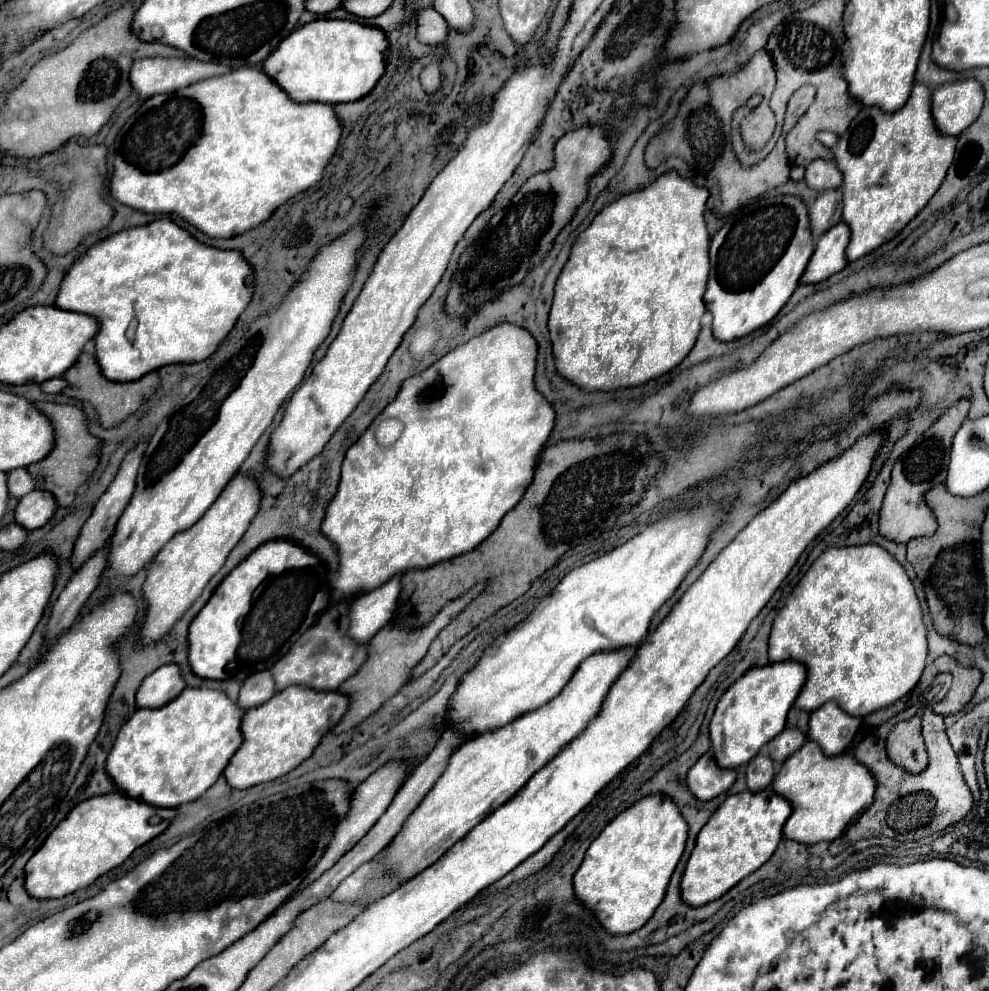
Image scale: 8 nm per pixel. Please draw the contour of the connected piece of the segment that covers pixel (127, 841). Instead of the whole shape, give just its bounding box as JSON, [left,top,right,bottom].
[26,791,176,899]

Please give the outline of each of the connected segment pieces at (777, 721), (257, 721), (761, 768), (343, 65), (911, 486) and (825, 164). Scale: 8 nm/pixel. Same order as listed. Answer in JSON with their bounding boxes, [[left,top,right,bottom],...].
[[710,663,804,769],[224,687,350,789],[746,755,774,791],[264,19,388,103],[880,397,970,543],[804,159,842,191]]

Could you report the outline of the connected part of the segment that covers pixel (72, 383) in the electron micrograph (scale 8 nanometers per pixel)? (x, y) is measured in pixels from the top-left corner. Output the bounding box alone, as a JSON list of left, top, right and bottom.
[62,343,160,427]

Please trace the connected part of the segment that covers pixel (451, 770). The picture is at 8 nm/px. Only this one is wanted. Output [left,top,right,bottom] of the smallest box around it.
[384,645,638,881]

